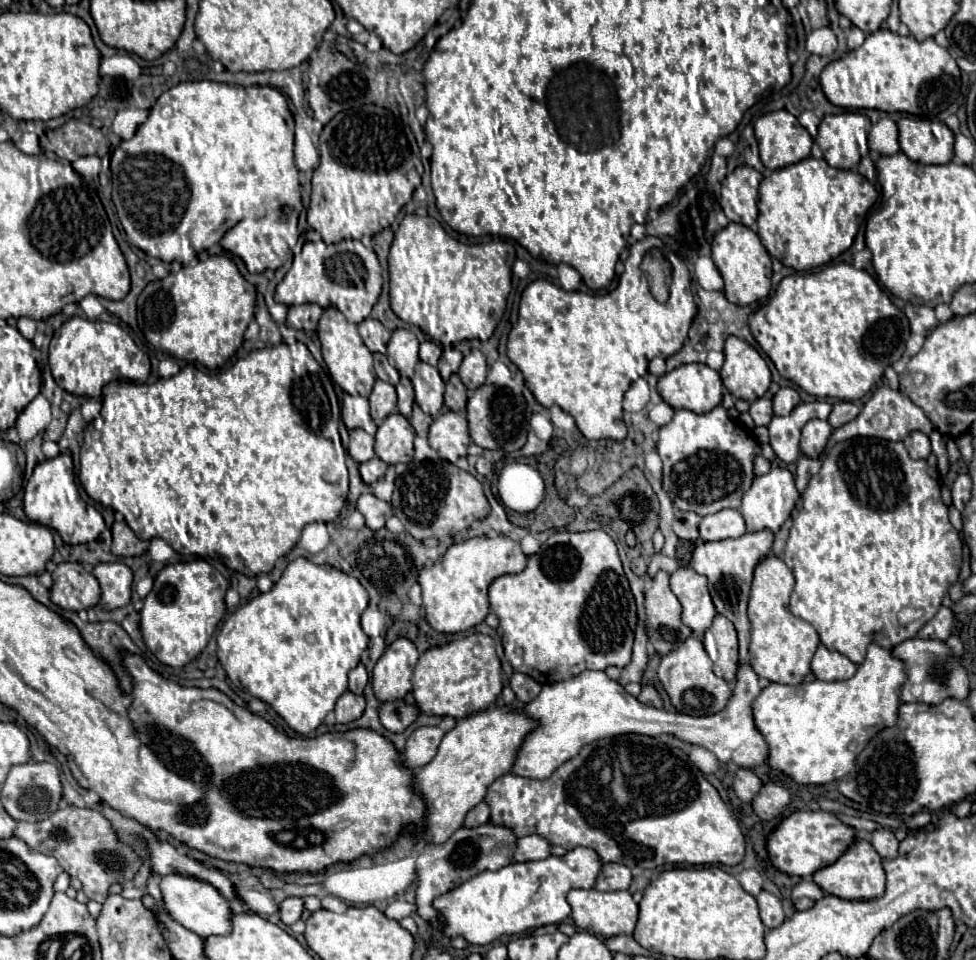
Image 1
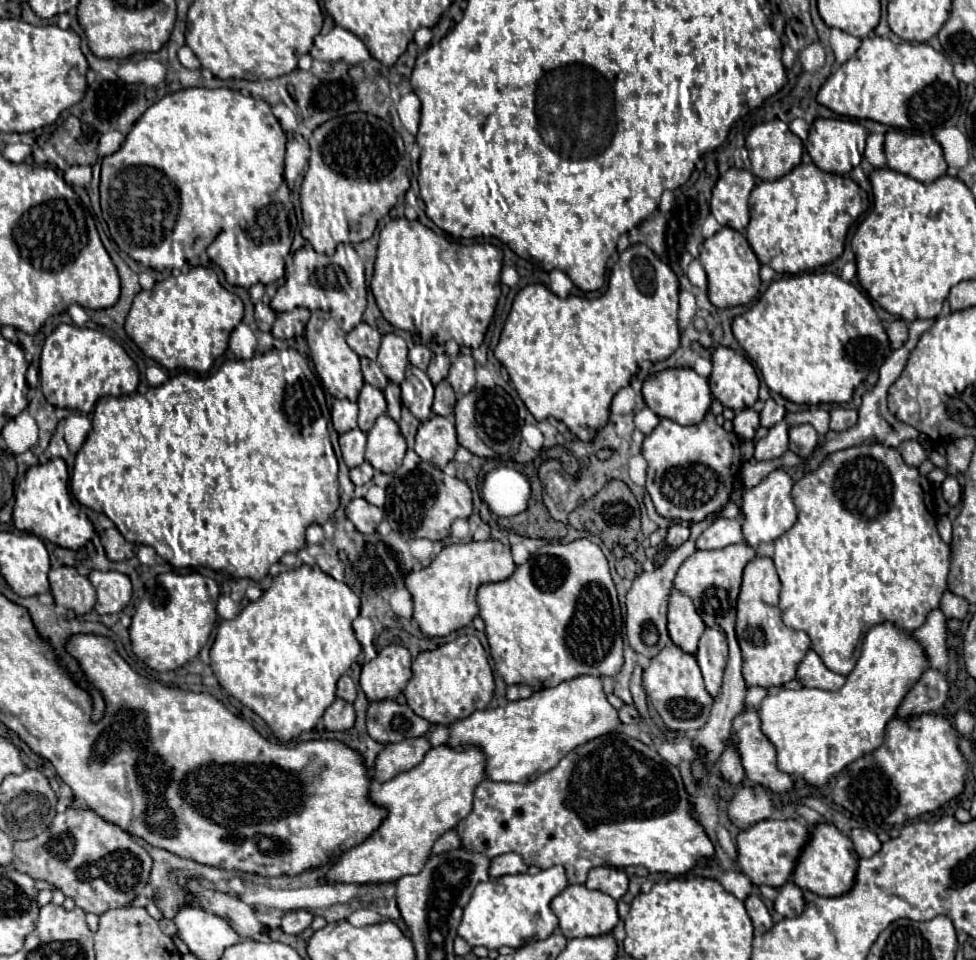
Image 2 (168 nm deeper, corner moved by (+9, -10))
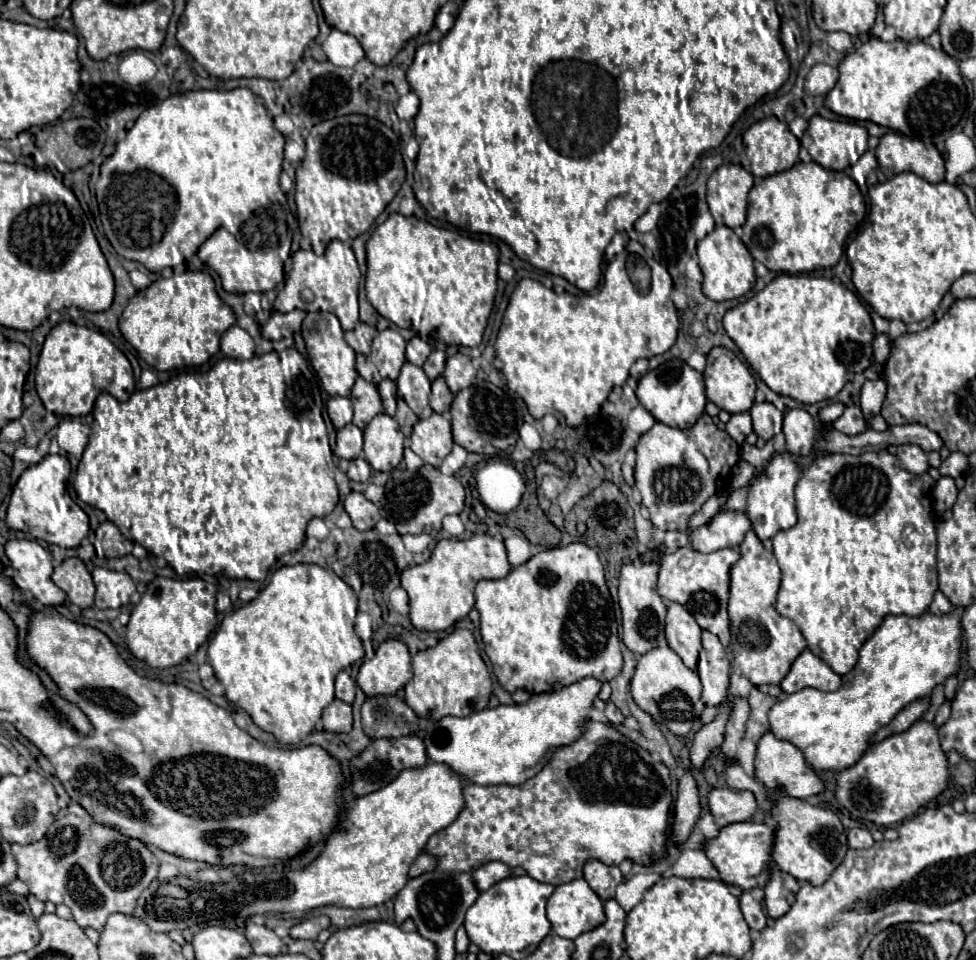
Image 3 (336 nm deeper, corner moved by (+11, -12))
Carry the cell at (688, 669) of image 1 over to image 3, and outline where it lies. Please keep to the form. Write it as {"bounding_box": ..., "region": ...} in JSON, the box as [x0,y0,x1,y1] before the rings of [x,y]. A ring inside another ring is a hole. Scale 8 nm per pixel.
{"bounding_box":[630,647,704,735],"region":[[[654,647],[638,659],[634,677],[630,679],[630,691],[642,711],[650,713],[656,723],[666,725],[676,735],[686,735],[692,729],[692,723],[704,711],[704,703],[700,701],[702,685],[698,675],[688,669],[670,647]]]}

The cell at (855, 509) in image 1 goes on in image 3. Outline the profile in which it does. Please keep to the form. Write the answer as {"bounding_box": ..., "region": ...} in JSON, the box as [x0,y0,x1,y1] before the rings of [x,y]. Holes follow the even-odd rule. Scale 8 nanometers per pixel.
{"bounding_box":[772,451,938,675],"region":[[[870,451],[856,457],[840,453],[818,455],[796,485],[798,523],[778,531],[772,539],[782,571],[776,611],[798,625],[808,649],[838,675],[854,669],[862,643],[888,613],[916,617],[928,611],[932,603],[938,589],[936,527],[929,501],[932,497],[922,484],[918,475],[904,471],[888,451]]]}

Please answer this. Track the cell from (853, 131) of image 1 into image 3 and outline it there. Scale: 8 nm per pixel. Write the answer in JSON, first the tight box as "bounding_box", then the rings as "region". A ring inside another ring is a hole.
{"bounding_box":[800,115,868,171],"region":[[[814,115],[810,119],[810,127],[804,133],[804,137],[800,139],[800,143],[802,143],[802,147],[808,149],[810,157],[816,163],[820,163],[822,167],[832,169],[832,171],[844,171],[854,165],[860,156],[868,150],[868,138],[867,129],[857,123],[845,123]]]}

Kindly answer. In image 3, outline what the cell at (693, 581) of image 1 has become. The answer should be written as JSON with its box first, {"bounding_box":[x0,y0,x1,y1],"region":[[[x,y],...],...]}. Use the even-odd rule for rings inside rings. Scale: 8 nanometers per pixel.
{"bounding_box":[666,603,702,671],"region":[[[678,603],[668,605],[668,617],[666,617],[666,641],[672,651],[680,655],[684,665],[692,671],[696,671],[698,653],[702,649],[700,645],[700,633],[702,629],[694,621],[694,617]]]}

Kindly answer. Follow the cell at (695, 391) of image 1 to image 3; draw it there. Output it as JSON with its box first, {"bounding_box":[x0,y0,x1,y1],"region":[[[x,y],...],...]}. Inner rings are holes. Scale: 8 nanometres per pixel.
{"bounding_box":[636,359,706,429],"region":[[[670,359],[660,367],[650,369],[646,375],[642,375],[638,381],[636,397],[656,417],[656,421],[676,429],[692,427],[704,413],[704,405],[706,405],[702,373],[688,367],[688,363],[680,359]]]}

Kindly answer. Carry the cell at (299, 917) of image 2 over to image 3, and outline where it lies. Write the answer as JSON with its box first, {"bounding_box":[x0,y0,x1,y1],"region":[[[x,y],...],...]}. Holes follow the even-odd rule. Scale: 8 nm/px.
{"bounding_box":[290,915,330,941],"region":[[[326,915],[310,917],[310,919],[304,919],[302,923],[294,925],[290,929],[290,937],[292,939],[310,939],[310,941],[314,941],[318,937],[318,933],[322,929],[328,929],[328,927],[330,927],[330,919]]]}

